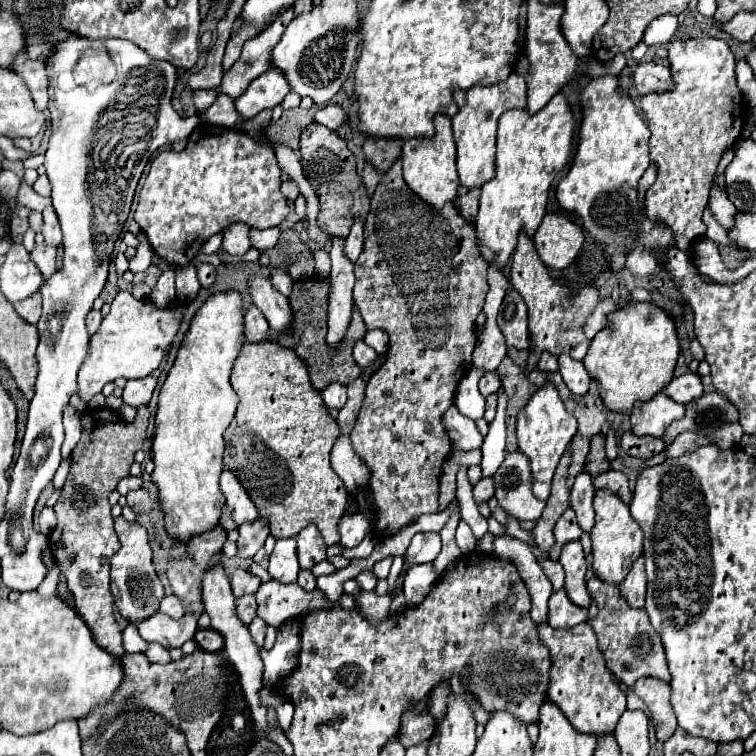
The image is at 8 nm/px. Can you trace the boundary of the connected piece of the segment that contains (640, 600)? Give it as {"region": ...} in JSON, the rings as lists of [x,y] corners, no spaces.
{"region":[[[640,556],[632,566],[626,580],[620,584],[620,594],[632,608],[644,608],[646,597],[645,560]]]}

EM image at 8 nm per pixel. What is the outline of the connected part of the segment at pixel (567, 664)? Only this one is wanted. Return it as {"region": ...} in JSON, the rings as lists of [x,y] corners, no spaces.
{"region":[[[582,622],[574,628],[564,628],[564,630],[556,630],[550,628],[548,624],[540,624],[538,632],[552,654],[548,700],[554,702],[564,712],[564,716],[578,732],[588,732],[598,736],[614,732],[620,714],[626,710],[626,696],[612,680],[612,672],[606,668],[602,652],[598,650],[596,634],[590,628],[590,624]]]}

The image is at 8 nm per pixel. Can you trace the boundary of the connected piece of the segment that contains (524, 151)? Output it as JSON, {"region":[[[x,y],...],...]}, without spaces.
{"region":[[[556,94],[540,112],[530,116],[526,110],[508,110],[498,122],[498,150],[496,174],[482,186],[480,210],[476,216],[476,238],[480,256],[494,264],[498,270],[508,266],[516,248],[518,234],[526,230],[528,238],[534,236],[546,214],[548,188],[558,172],[570,160],[574,136],[574,116],[564,94]]]}

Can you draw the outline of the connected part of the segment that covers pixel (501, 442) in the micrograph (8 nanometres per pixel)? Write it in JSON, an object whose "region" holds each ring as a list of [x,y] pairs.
{"region":[[[500,384],[500,392],[498,392],[498,412],[496,412],[496,418],[494,418],[494,426],[490,426],[490,432],[488,436],[484,438],[484,444],[482,444],[482,478],[488,478],[492,476],[500,464],[504,462],[506,458],[506,402],[508,402],[508,396]]]}

